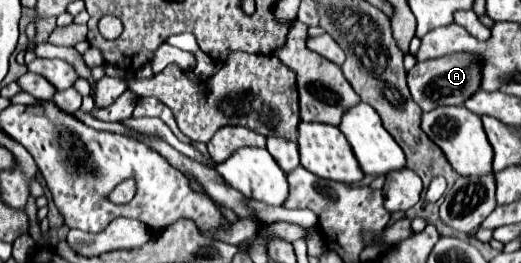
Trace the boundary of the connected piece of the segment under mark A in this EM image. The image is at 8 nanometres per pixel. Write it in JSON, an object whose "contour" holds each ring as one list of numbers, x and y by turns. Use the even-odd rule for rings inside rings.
{"contour":[[456,52,450,56,416,62,416,66,408,72,410,94,424,112,430,112,438,106,464,104,480,90,480,84,482,84,482,56,474,52]]}

